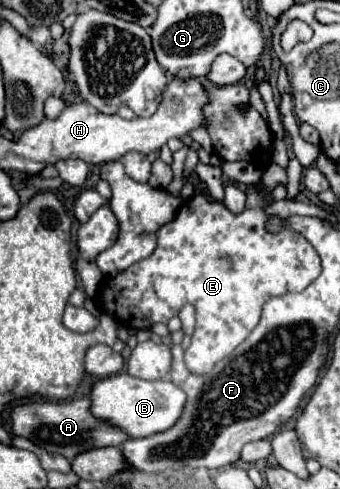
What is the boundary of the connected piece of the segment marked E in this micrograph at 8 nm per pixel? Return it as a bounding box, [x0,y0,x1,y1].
[99,173,321,373]

